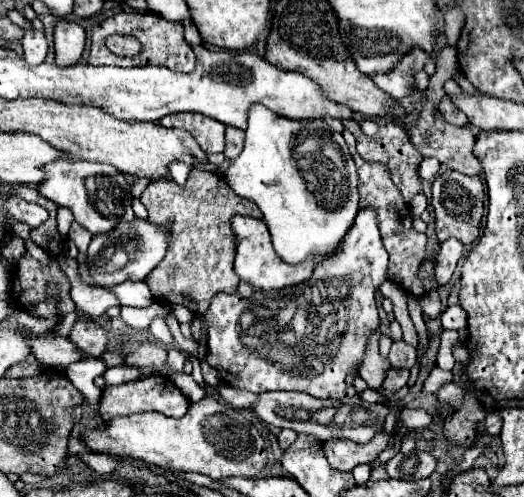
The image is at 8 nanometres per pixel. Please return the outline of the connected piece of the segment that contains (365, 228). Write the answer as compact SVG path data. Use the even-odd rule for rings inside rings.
M364 208L354 220L354 228L342 238L338 254L326 258L314 268L306 284L288 286L282 290L256 290L250 298L238 294L216 294L210 310L204 314L208 324L208 350L206 362L218 370L224 384L244 388L260 394L268 390L296 390L314 398L344 398L346 372L360 364L366 350L366 340L380 326L376 308L376 288L386 280L388 254L376 226L376 212Z

